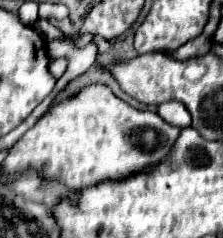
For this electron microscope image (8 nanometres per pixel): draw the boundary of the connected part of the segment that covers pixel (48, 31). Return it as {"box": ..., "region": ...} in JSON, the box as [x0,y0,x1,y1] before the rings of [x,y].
{"box":[36,19,62,39],"region":[[[40,19],[40,21],[36,23],[36,29],[38,29],[38,33],[40,33],[42,37],[46,37],[46,39],[62,37],[62,33],[60,33],[54,25],[50,25],[50,21],[48,21],[48,19]]]}

